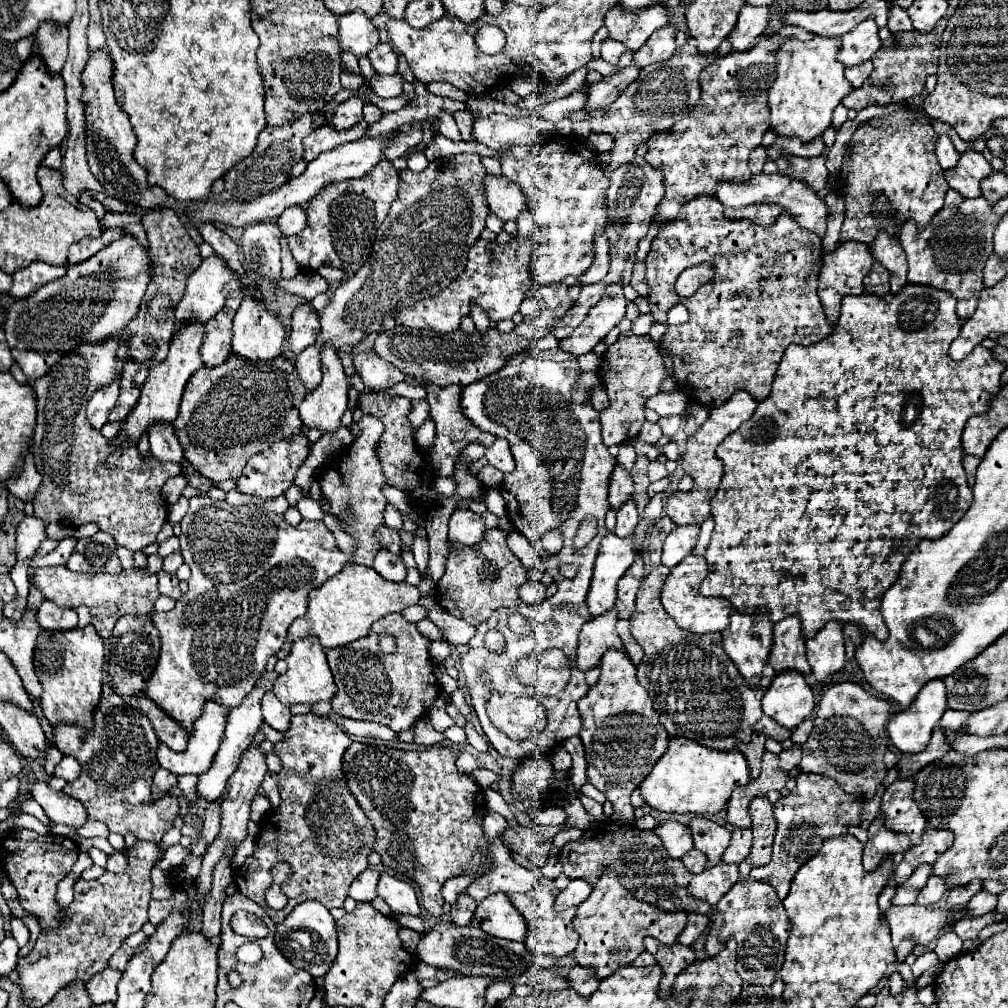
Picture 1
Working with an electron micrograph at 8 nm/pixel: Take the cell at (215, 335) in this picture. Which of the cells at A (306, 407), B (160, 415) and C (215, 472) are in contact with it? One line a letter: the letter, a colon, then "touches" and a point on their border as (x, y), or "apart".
A: apart
B: touches (200, 346)
C: touches (217, 365)

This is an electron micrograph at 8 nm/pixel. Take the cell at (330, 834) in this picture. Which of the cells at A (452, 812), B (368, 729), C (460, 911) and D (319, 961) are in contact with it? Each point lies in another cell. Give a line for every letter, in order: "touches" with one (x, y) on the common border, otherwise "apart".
A: touches (356, 798)
B: touches (341, 728)
C: apart
D: touches (301, 903)

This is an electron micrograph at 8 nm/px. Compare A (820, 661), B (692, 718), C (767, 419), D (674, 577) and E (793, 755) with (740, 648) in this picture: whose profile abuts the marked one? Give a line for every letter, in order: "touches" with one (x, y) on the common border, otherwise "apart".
A: apart
B: touches (737, 669)
C: touches (755, 613)
D: touches (729, 622)
E: apart

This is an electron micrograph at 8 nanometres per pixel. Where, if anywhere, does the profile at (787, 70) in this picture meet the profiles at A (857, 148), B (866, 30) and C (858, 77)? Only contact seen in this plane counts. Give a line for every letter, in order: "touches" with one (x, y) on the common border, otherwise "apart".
A: apart
B: touches (837, 53)
C: touches (847, 79)

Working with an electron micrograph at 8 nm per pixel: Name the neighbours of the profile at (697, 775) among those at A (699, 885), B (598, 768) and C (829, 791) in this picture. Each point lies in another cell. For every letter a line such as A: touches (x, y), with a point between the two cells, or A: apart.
A: apart
B: touches (655, 763)
C: apart

